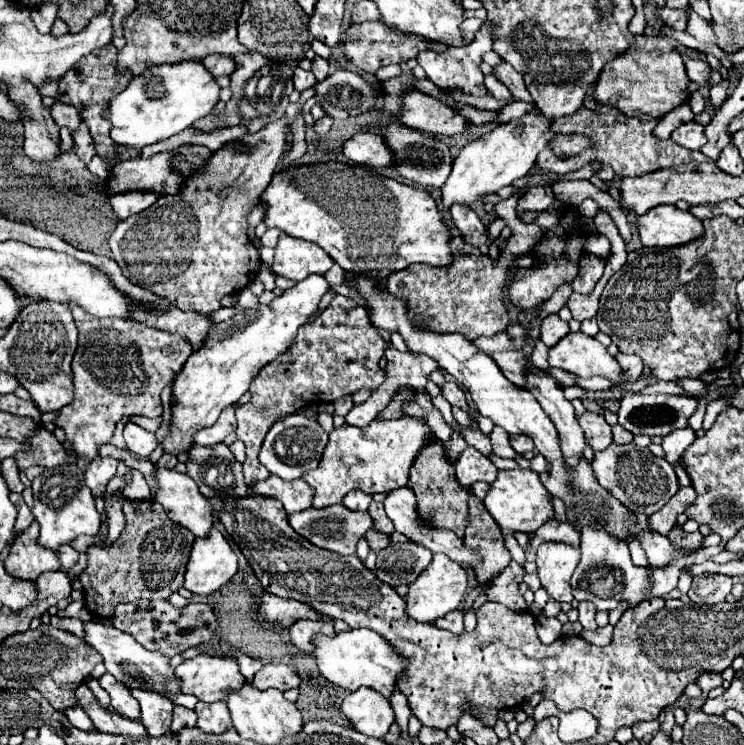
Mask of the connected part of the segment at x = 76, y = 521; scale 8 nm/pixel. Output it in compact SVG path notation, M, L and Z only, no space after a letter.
M59 465L53 469L45 469L33 483L31 483L35 505L33 517L41 527L39 543L49 549L57 549L59 545L71 543L79 535L97 535L101 515L95 509L93 495L85 485L83 471L77 465Z

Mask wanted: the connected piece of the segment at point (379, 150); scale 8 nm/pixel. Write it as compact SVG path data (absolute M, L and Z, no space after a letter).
M359 133L353 139L345 141L343 145L345 157L359 165L367 165L371 169L383 169L391 167L395 159L391 159L391 151L387 151L387 143L383 143L383 137L373 133Z

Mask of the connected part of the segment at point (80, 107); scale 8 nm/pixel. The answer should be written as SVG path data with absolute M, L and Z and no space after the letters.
M111 43L93 51L87 59L79 59L79 63L75 63L75 67L71 67L71 71L67 71L63 75L63 79L59 79L59 101L73 105L79 111L81 119L91 129L97 155L107 161L131 159L131 157L141 155L141 151L135 151L131 147L115 145L115 141L109 137L111 123L107 123L107 119L103 117L103 109L111 101L111 97L115 97L119 91L123 91L129 81L131 81L129 71L117 71L117 49Z

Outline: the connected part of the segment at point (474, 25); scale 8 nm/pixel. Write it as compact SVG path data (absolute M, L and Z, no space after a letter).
M473 17L473 19L465 19L465 21L463 21L461 31L463 31L463 41L465 41L465 45L471 43L471 39L475 39L475 31L479 31L481 25L483 25L483 21L477 19L477 17Z

